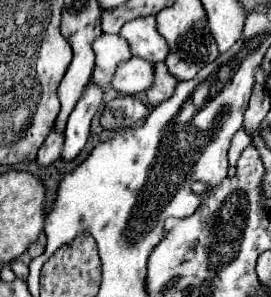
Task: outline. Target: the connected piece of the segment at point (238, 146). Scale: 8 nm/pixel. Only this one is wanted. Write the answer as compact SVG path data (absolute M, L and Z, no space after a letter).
M240 129L240 131L232 137L232 145L230 145L230 165L236 165L240 153L242 153L248 145L252 145L252 139L250 139L250 135L248 135L244 129Z

